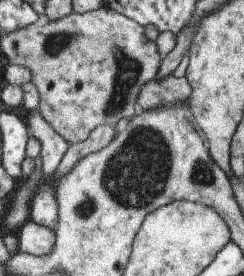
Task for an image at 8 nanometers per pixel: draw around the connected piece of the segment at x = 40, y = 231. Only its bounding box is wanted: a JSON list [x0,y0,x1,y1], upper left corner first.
[18,221,55,256]

